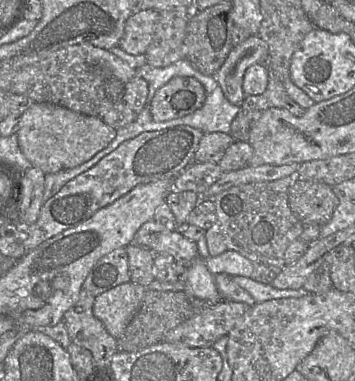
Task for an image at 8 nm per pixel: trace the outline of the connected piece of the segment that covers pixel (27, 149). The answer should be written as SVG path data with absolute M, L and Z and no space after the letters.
M34 102L20 116L16 135L22 153L32 166L44 174L52 174L90 160L110 144L116 136L116 130L97 117L48 102Z

